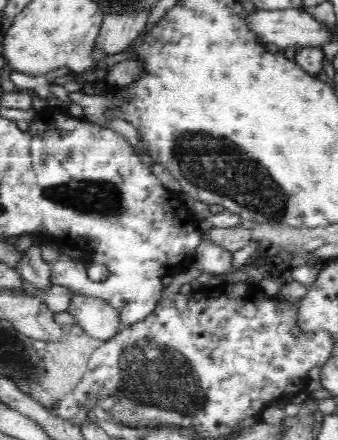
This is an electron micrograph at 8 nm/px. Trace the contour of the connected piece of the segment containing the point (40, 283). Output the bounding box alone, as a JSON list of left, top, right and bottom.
[17,246,52,289]

